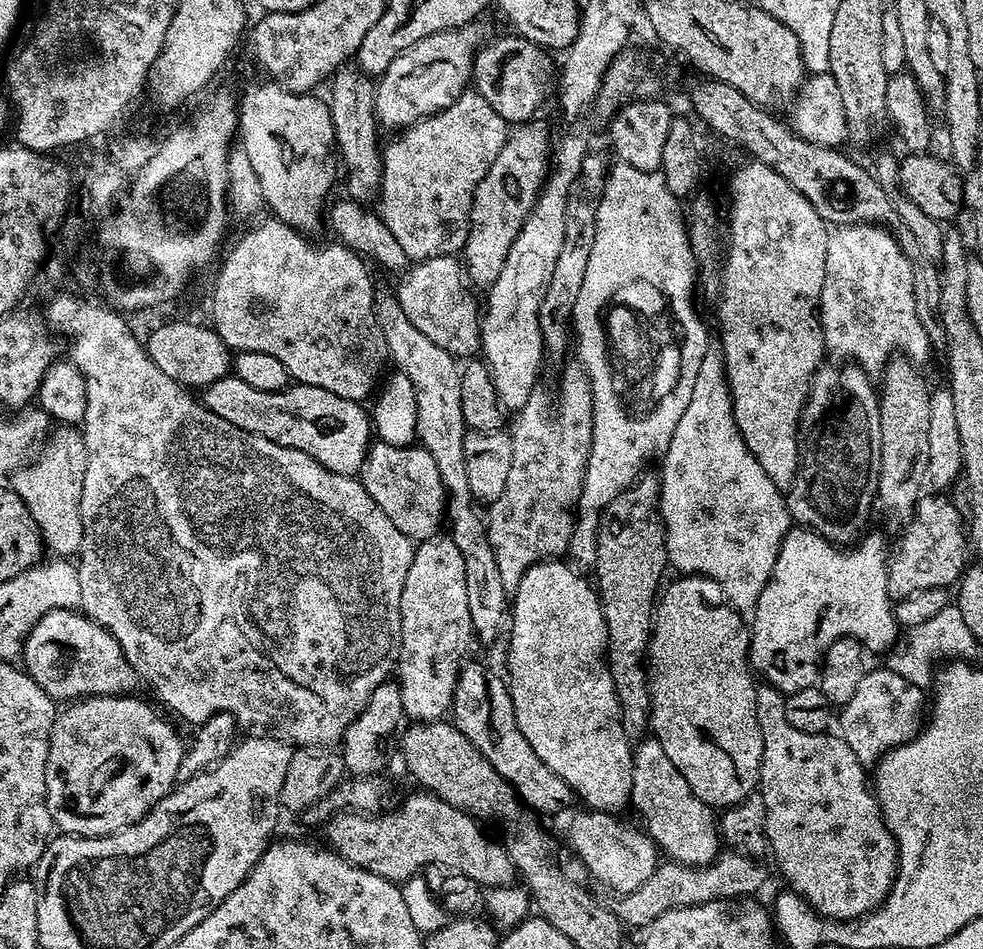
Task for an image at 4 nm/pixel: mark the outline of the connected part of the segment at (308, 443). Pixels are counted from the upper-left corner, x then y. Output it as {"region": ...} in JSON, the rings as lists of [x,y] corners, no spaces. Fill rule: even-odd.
{"region":[[[229,374],[203,389],[202,403],[218,414],[218,418],[230,422],[230,426],[258,434],[278,446],[298,450],[326,466],[326,470],[343,476],[356,476],[363,468],[374,436],[369,413],[363,412],[357,401],[338,398],[330,390],[309,384],[293,383],[280,392],[267,392],[254,390],[242,378]]]}

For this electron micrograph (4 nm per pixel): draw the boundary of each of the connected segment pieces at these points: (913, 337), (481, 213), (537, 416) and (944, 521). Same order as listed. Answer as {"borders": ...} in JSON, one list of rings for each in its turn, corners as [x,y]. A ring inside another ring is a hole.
{"borders":[[[[876,222],[839,225],[828,237],[826,278],[818,301],[820,329],[824,331],[824,346],[833,357],[855,362],[869,374],[880,374],[892,357],[903,354],[913,362],[928,356],[930,345],[915,316],[912,264],[900,248],[895,235]]],[[[540,118],[515,125],[502,150],[498,150],[498,158],[494,158],[490,170],[473,190],[468,237],[462,249],[462,263],[473,285],[491,286],[498,278],[506,254],[510,254],[510,246],[518,238],[518,230],[522,230],[522,222],[526,222],[548,176],[553,147],[554,136]]],[[[578,362],[568,365],[560,376],[556,396],[556,413],[552,412],[549,396],[542,386],[533,388],[530,398],[516,413],[513,428],[510,428],[511,458],[506,485],[497,500],[486,508],[488,541],[498,562],[498,574],[502,578],[505,593],[515,593],[522,574],[531,564],[549,558],[560,558],[568,551],[572,528],[576,524],[576,511],[580,503],[580,490],[585,478],[590,446],[593,440],[593,394],[592,383]]],[[[944,494],[921,495],[910,513],[908,525],[900,536],[900,545],[895,545],[888,561],[888,594],[899,598],[914,594],[914,590],[931,588],[951,589],[965,571],[964,544],[966,548],[966,520],[947,500]]]]}

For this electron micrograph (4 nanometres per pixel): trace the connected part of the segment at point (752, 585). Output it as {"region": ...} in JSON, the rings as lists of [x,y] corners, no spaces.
{"region":[[[709,347],[706,358],[702,360],[702,366],[698,366],[698,378],[694,378],[694,391],[686,411],[682,418],[678,418],[678,426],[674,426],[674,438],[670,438],[670,446],[667,452],[663,453],[664,469],[658,472],[660,482],[660,516],[664,519],[664,537],[666,538],[666,550],[668,551],[669,565],[680,574],[699,574],[712,581],[717,589],[724,591],[723,599],[731,604],[741,614],[751,613],[756,607],[758,598],[774,570],[774,562],[778,562],[778,554],[782,546],[782,538],[793,527],[794,521],[788,515],[788,502],[785,493],[770,478],[766,478],[766,470],[758,466],[754,454],[746,446],[742,434],[736,425],[736,419],[732,413],[732,392],[728,388],[728,378],[724,374],[724,354],[719,347]]]}

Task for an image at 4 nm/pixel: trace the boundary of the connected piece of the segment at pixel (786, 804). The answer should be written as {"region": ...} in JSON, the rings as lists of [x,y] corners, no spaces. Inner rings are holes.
{"region":[[[764,682],[756,690],[756,717],[758,726],[762,730],[762,766],[760,767],[760,783],[758,785],[758,794],[764,803],[764,809],[768,817],[764,833],[768,839],[768,848],[770,852],[776,855],[776,864],[780,867],[780,872],[784,875],[784,880],[789,889],[798,893],[801,898],[807,902],[808,907],[825,920],[857,920],[859,916],[864,916],[867,912],[875,912],[883,904],[891,890],[893,882],[896,881],[896,870],[898,867],[898,857],[896,855],[896,840],[892,837],[892,831],[886,826],[884,816],[880,812],[880,802],[876,799],[873,789],[864,781],[865,765],[861,764],[859,758],[846,746],[846,742],[839,734],[821,734],[821,733],[803,733],[802,730],[796,730],[790,726],[790,722],[784,717],[785,697],[772,687],[771,684]]]}

